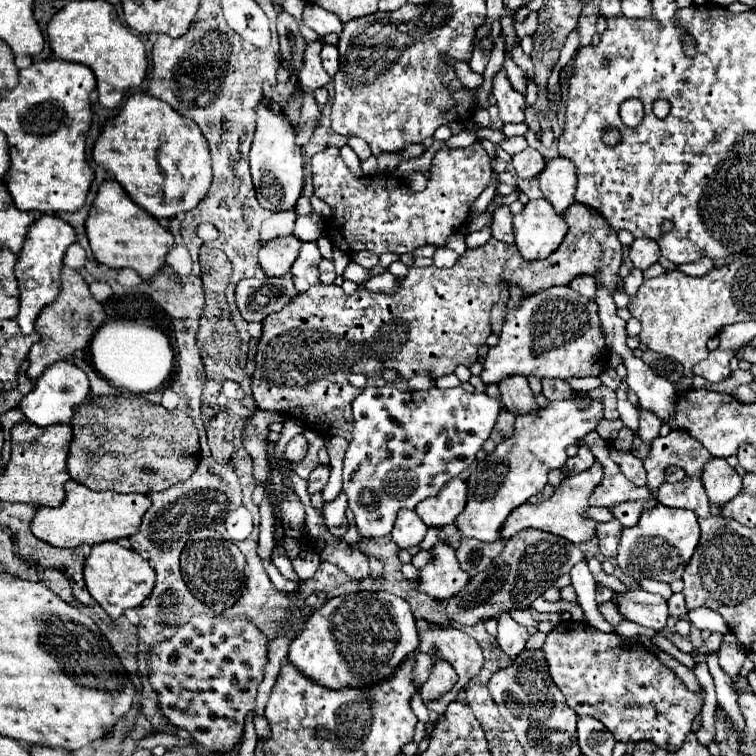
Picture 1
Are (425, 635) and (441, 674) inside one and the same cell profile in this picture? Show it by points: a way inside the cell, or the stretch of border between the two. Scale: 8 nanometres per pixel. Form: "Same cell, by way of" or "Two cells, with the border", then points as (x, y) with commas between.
Two cells, with the border (433, 701), (439, 699), (456, 685), (457, 674), (454, 669), (451, 669), (451, 664), (448, 661), (443, 661), (439, 653), (434, 652), (431, 655)

